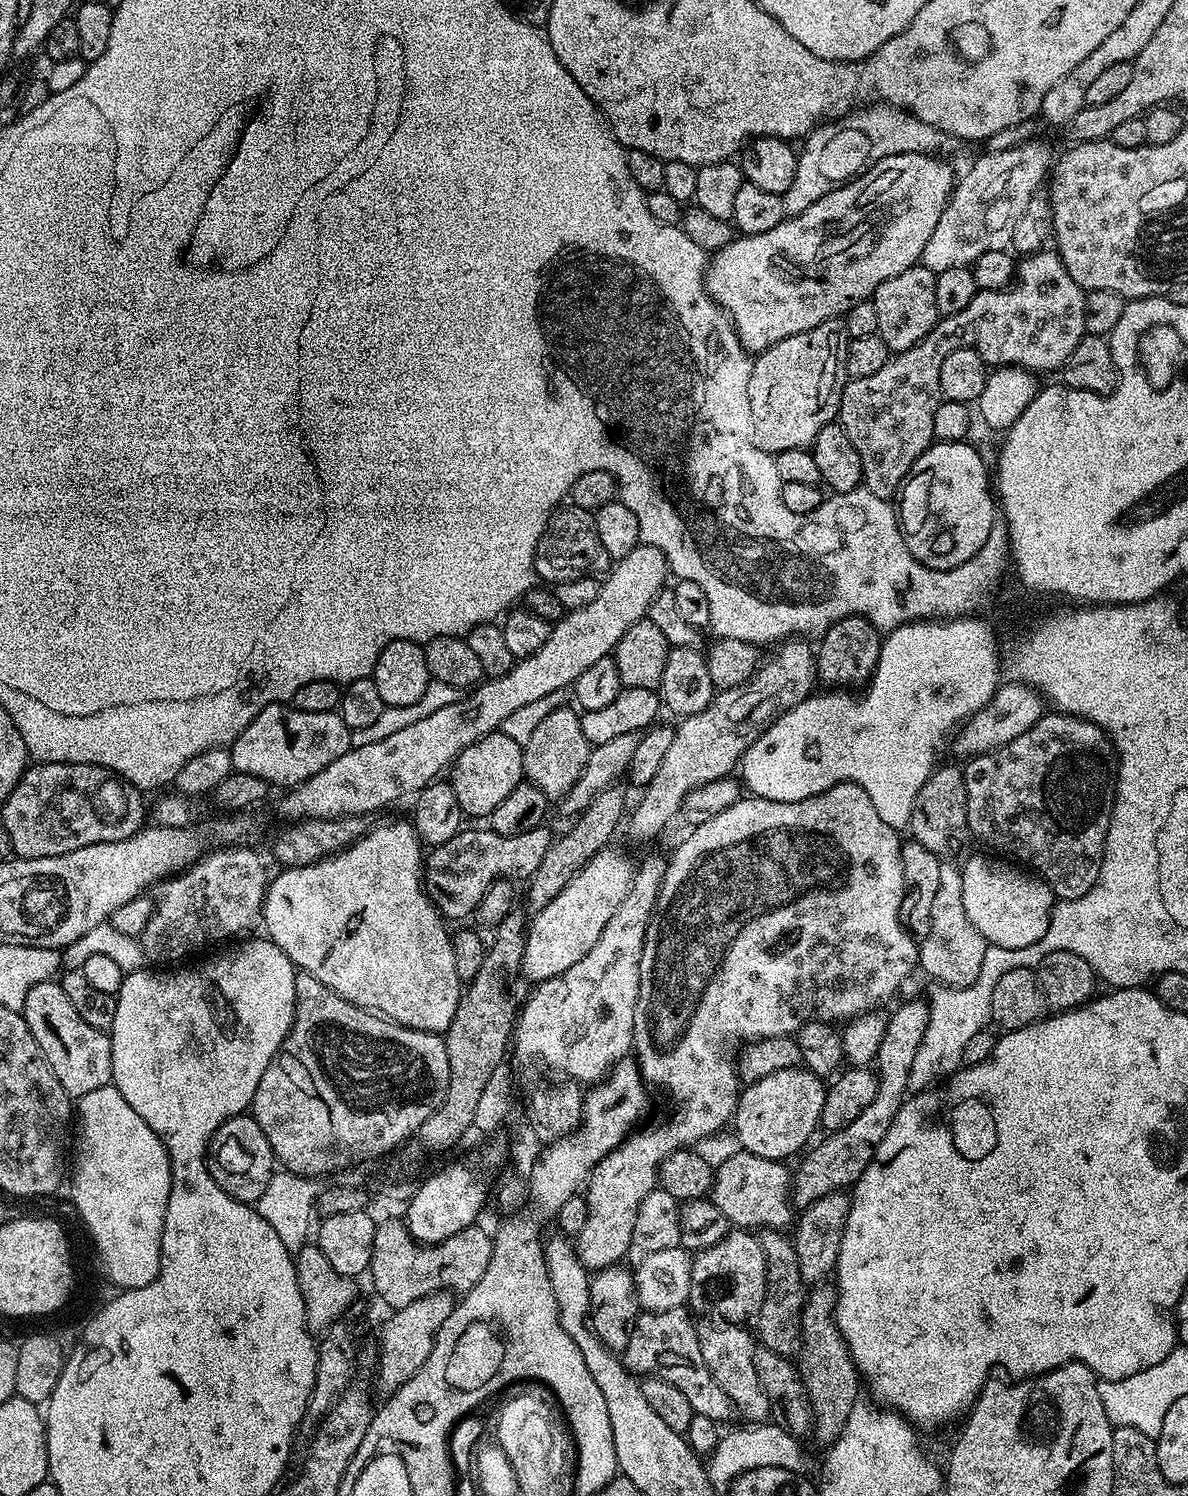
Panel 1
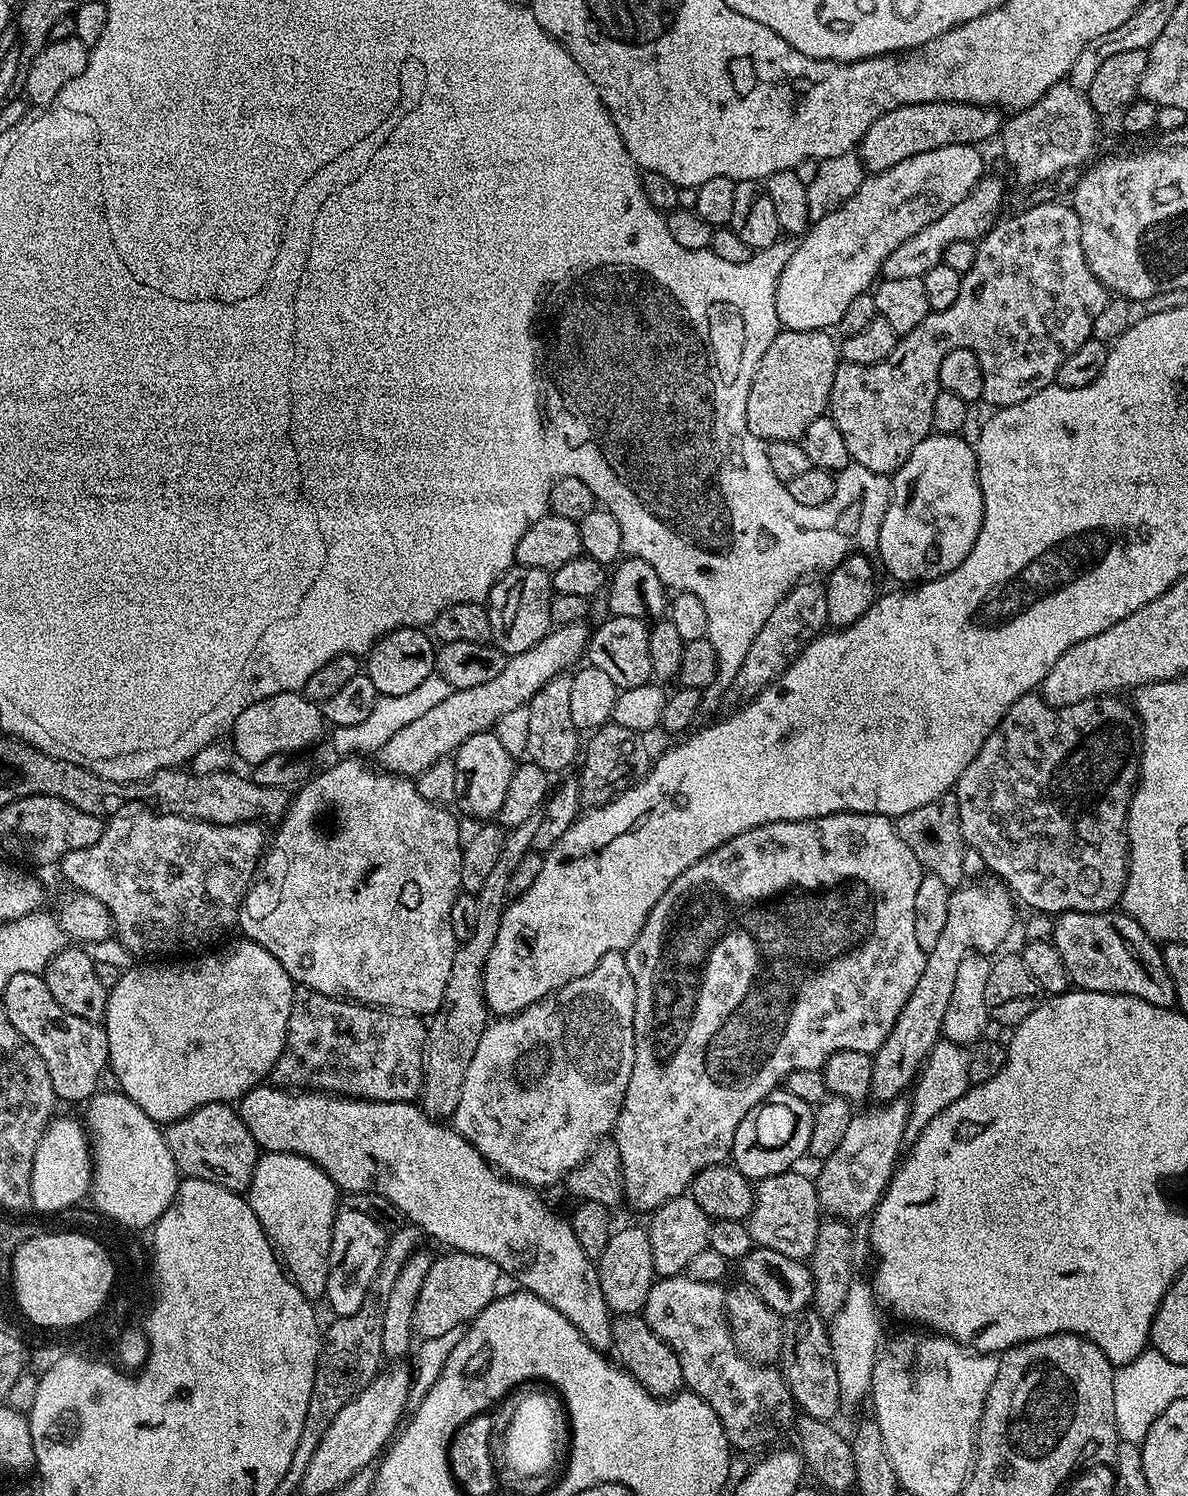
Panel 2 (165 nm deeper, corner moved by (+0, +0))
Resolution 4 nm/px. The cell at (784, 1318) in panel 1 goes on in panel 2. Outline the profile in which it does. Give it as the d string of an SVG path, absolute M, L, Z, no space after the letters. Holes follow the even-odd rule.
M812 1310L805 1311L799 1318L793 1319L784 1329L778 1367L784 1375L784 1381L788 1383L788 1393L793 1396L795 1407L810 1418L832 1422L835 1421L836 1411L842 1408L842 1401L838 1370L834 1370L829 1331L825 1317Z

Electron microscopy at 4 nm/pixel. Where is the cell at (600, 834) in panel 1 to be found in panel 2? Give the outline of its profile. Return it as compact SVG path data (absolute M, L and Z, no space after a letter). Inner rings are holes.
M609 722L595 729L587 737L586 747L582 752L580 773L580 803L585 809L600 808L616 799L617 795L632 787L638 780L643 780L654 763L653 753L648 753L648 744L643 735L634 730L626 730L626 726L618 726Z

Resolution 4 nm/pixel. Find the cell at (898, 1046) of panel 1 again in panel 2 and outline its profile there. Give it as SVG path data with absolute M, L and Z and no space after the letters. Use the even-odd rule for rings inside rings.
M973 879L949 891L950 910L946 910L946 927L943 928L934 950L926 953L922 978L918 978L914 994L906 998L906 1006L902 1006L902 1014L898 1014L894 1022L894 1030L890 1030L886 1042L882 1042L882 1046L872 1056L873 1101L887 1102L903 1097L904 1087L908 1083L909 1087L917 1079L928 1053L941 1039L944 1031L946 1005L950 1003L950 994L954 991L954 978L958 975L958 965L962 962L962 958L972 953L995 953L997 951L995 948L1011 934L1017 908L1014 897L1007 886L1001 884L999 880L984 879Z

